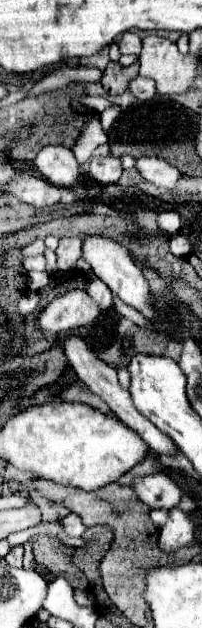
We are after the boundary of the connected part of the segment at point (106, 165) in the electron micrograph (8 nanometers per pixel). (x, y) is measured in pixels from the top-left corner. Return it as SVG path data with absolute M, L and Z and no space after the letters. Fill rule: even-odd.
M92 157L90 159L90 177L94 181L108 185L108 183L116 183L120 175L122 175L120 159L116 157Z

